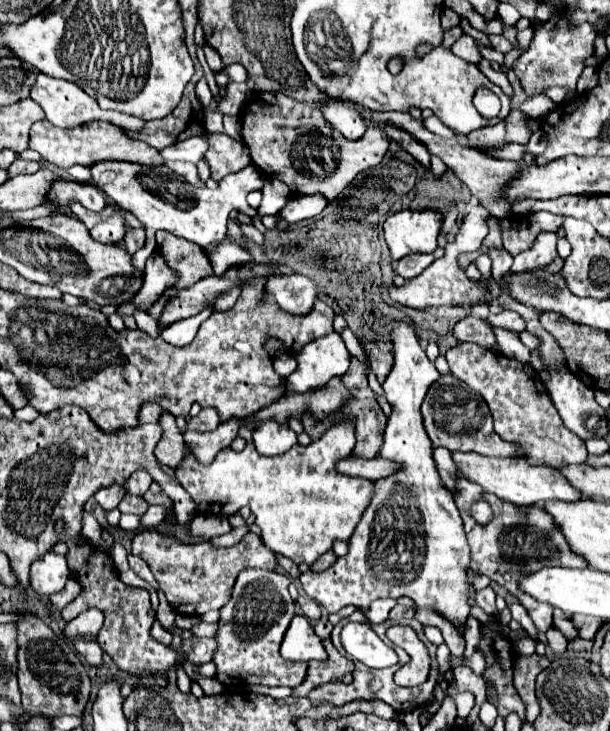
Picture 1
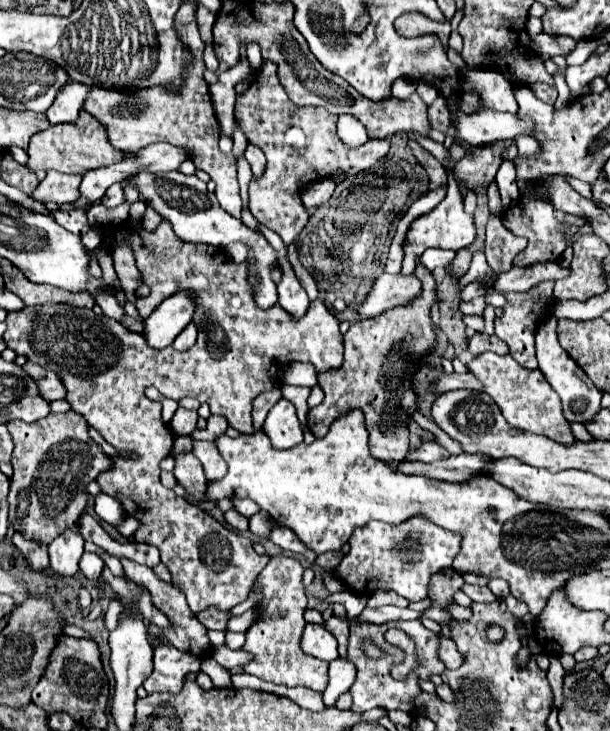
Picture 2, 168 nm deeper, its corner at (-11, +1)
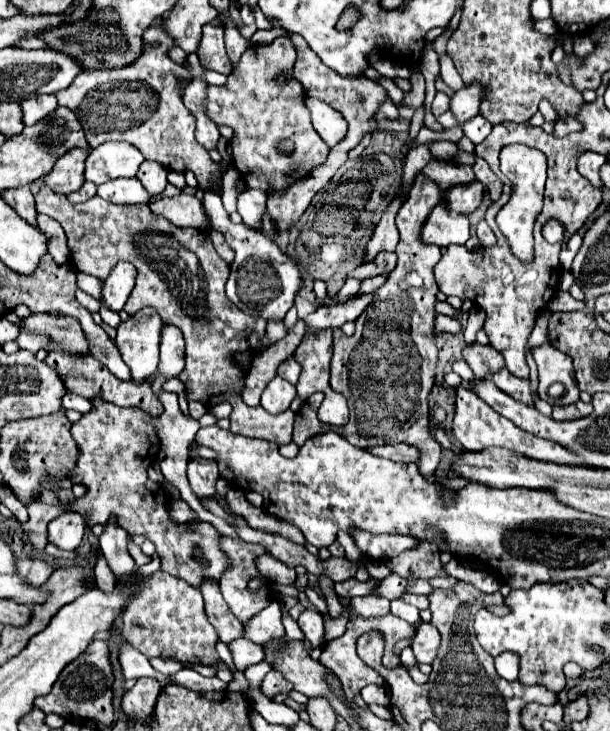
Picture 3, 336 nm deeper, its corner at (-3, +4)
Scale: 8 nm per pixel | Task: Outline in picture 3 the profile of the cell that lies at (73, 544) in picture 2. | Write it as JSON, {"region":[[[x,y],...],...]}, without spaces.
{"region":[[[67,511],[61,517],[53,519],[47,529],[49,529],[49,533],[47,533],[49,543],[53,543],[59,549],[73,551],[81,543],[85,521],[83,521],[83,515],[79,515],[75,511]]]}

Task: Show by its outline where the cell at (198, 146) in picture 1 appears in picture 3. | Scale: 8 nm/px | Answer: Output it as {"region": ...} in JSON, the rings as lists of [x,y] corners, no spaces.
{"region":[[[107,141],[89,151],[85,163],[85,181],[103,185],[109,179],[135,177],[143,161],[143,153],[137,151],[137,147],[131,147],[131,143]]]}

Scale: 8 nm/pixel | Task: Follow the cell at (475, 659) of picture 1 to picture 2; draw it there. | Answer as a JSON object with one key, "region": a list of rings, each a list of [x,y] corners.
{"region":[[[441,632],[437,636],[439,636],[439,660],[447,668],[459,668],[463,664],[463,656],[459,654],[455,642],[451,638],[447,638],[447,636],[443,636]]]}

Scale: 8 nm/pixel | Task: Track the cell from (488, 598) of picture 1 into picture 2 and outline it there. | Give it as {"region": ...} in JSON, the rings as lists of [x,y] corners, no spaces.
{"region":[[[465,584],[461,590],[463,590],[473,602],[493,602],[493,600],[497,600],[495,594],[493,594],[487,586],[471,586],[471,584]]]}

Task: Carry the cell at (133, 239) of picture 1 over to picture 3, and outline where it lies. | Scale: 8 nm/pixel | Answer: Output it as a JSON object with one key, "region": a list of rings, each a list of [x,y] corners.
{"region":[[[177,195],[177,197],[161,197],[159,201],[149,205],[155,215],[163,215],[181,227],[203,227],[209,229],[205,211],[201,201],[195,195]]]}

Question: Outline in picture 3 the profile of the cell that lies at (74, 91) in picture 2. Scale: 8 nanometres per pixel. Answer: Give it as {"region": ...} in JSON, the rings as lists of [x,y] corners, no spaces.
{"region":[[[37,95],[37,97],[29,97],[29,99],[21,101],[23,123],[25,125],[39,123],[39,119],[45,119],[51,111],[55,111],[57,105],[59,103],[57,103],[55,95]]]}

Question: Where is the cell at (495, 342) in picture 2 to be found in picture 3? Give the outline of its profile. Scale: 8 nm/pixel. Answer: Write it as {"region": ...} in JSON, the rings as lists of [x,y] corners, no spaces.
{"region":[[[469,343],[463,349],[463,359],[469,363],[469,367],[473,369],[477,379],[485,379],[487,373],[501,369],[503,363],[503,355],[499,355],[499,351],[495,351],[495,347],[491,345],[481,345],[481,343]]]}

